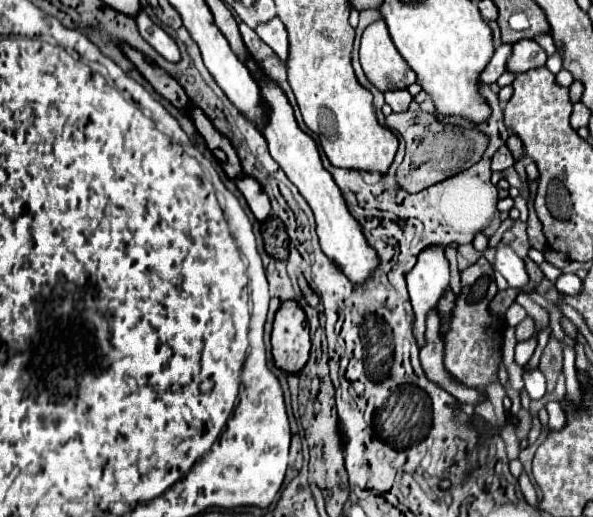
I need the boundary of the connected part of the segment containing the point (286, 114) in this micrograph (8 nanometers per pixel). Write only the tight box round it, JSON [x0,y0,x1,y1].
[258,73,380,285]

